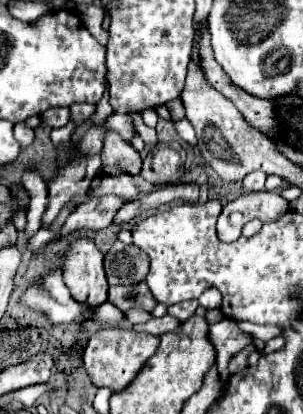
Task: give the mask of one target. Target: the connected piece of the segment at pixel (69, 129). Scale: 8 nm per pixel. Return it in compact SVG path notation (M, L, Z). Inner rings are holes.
M68 123L68 125L64 125L64 127L60 127L60 129L52 129L52 143L54 145L58 145L58 143L62 143L62 141L66 141L72 133L74 133L74 123Z

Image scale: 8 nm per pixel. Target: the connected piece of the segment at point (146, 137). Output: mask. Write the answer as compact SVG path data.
M134 111L128 113L134 121L134 126L138 131L140 137L147 145L156 145L158 143L157 133L155 128L148 127L144 124L141 114L134 113Z

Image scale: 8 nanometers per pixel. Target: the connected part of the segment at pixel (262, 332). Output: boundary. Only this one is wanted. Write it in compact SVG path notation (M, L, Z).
M236 321L236 323L240 325L240 331L250 335L254 341L256 339L268 341L268 339L280 335L280 327L274 327L274 325L254 325L254 323L248 323L248 321Z

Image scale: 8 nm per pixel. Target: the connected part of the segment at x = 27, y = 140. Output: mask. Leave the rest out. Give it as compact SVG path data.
M16 123L14 125L14 139L22 145L22 149L26 149L34 141L34 131L30 127L26 127L24 123Z

